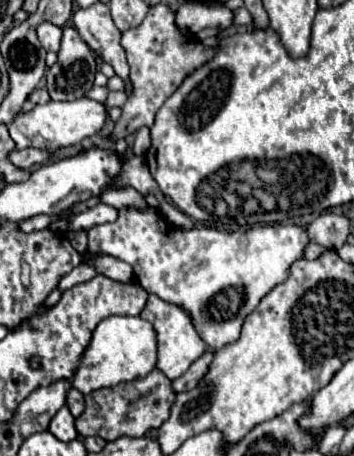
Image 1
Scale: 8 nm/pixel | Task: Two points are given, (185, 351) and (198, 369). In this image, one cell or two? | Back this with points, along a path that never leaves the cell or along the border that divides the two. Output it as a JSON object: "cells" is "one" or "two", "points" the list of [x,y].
{"cells":"two","points":[[172,380],[181,377],[190,368],[190,365],[192,365],[194,361],[197,361],[205,352],[208,351]]}

